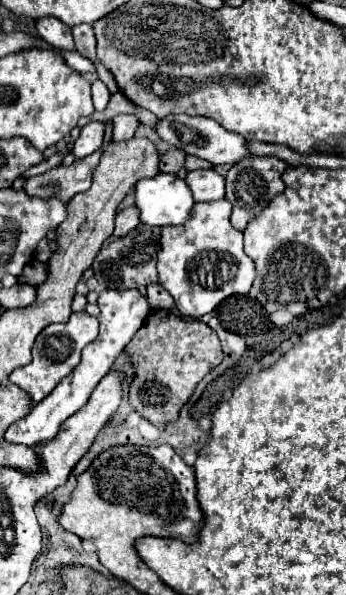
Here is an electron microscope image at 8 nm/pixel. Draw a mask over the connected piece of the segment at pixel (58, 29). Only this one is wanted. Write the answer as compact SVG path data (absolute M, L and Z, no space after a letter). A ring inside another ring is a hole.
M53 17L39 19L37 21L37 31L39 31L39 37L45 39L47 43L51 43L53 47L61 47L61 49L69 49L69 51L75 47L71 29L65 27L65 23L61 23Z

